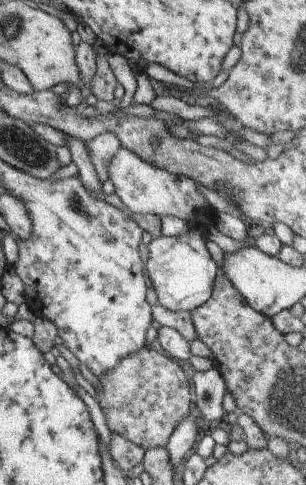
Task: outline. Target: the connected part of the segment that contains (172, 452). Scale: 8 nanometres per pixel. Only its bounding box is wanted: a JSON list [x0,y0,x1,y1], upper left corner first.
[164,416,196,469]

